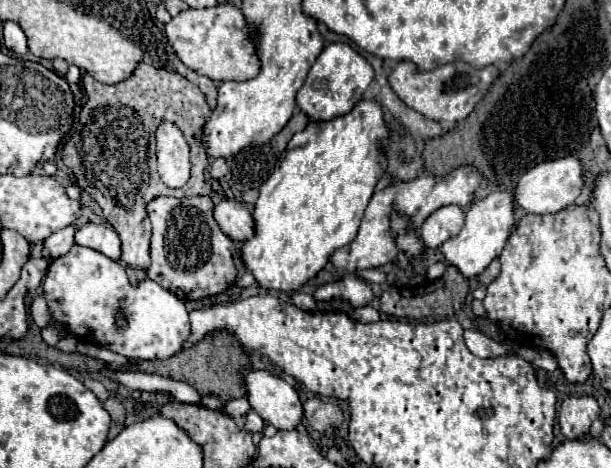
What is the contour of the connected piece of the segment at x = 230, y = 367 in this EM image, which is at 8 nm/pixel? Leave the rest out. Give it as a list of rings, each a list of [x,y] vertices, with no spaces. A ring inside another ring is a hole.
[[[208,332],[198,344],[192,348],[186,348],[166,360],[130,360],[126,370],[130,372],[152,372],[152,374],[162,374],[170,376],[174,380],[182,380],[190,386],[194,386],[200,394],[214,394],[222,404],[234,398],[242,398],[244,392],[244,380],[240,376],[242,366],[246,364],[248,356],[244,356],[244,350],[240,342],[230,336],[228,332]],[[228,344],[230,344],[230,362],[228,362]]]

